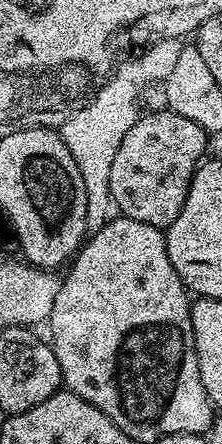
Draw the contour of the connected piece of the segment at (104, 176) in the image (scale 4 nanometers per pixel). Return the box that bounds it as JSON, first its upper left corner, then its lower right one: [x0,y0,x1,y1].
[62,40,181,233]

